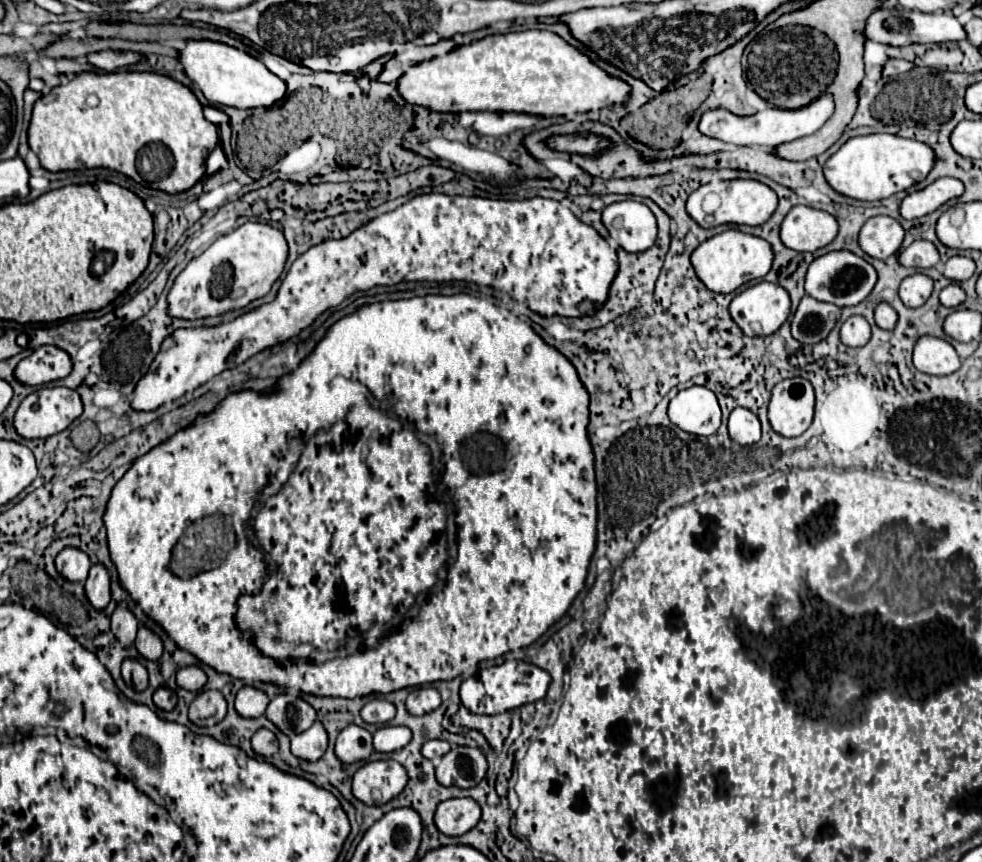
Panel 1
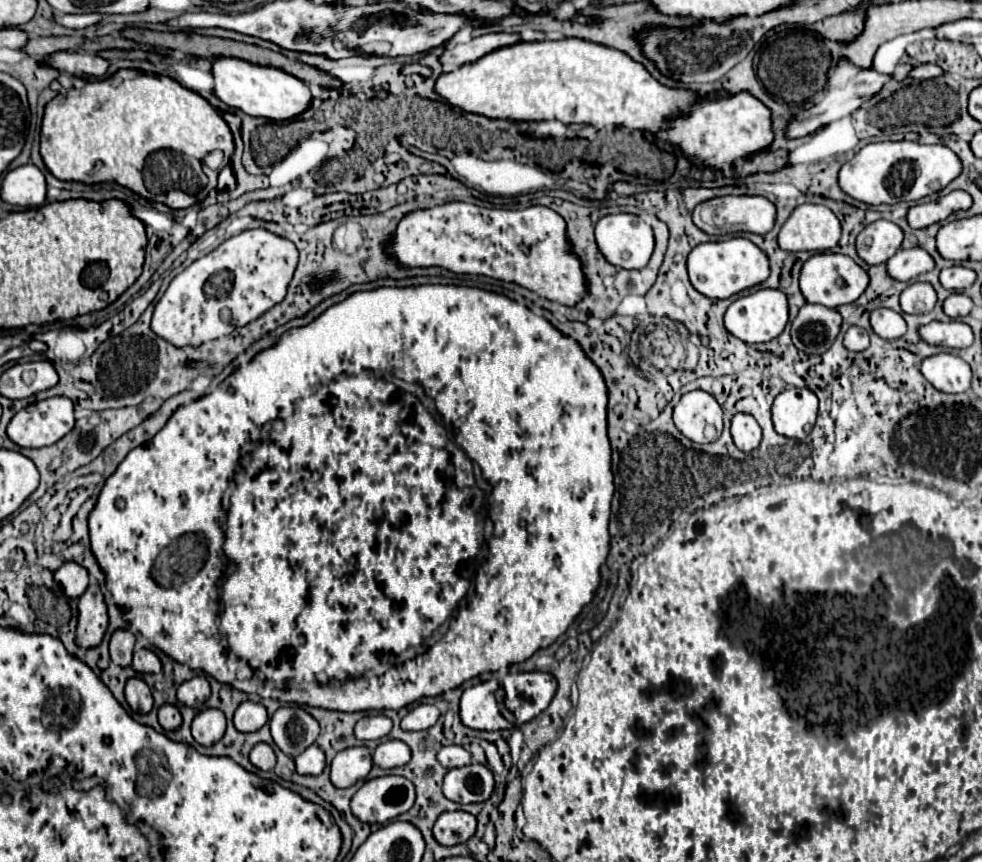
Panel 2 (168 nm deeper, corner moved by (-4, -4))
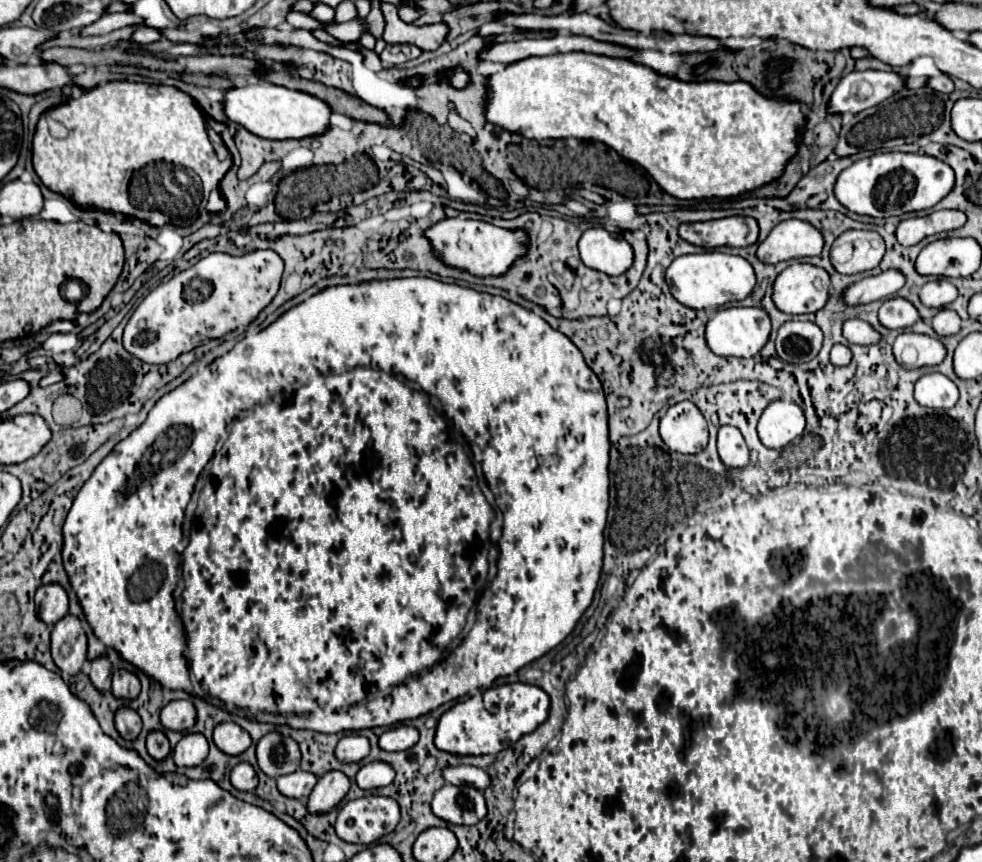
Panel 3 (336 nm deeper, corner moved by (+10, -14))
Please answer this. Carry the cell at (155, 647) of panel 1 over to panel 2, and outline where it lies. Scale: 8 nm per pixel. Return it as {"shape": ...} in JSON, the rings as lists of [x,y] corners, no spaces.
{"shape":[[[140,648],[134,652],[134,660],[132,660],[132,668],[136,672],[160,672],[162,664],[160,664],[160,658],[148,650],[148,648]]]}

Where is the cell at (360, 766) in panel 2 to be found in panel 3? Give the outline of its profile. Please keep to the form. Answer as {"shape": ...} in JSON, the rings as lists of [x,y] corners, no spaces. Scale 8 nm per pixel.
{"shape":[[[328,772],[324,774],[324,778],[318,778],[318,784],[314,786],[306,808],[310,814],[326,814],[330,810],[334,810],[342,798],[348,794],[350,788],[350,780],[342,774],[342,772]]]}

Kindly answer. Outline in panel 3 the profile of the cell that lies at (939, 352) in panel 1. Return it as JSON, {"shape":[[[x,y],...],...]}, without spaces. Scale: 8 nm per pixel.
{"shape":[[[940,372],[926,374],[916,382],[914,398],[920,406],[928,408],[952,408],[958,402],[956,384]]]}

